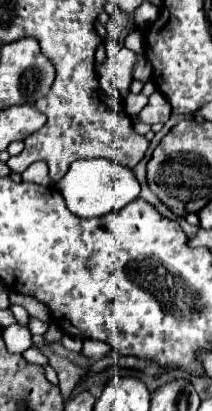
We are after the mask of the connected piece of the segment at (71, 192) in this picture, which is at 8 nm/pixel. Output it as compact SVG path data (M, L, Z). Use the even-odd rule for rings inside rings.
M81 159L75 161L67 175L57 183L59 193L65 197L67 207L77 217L103 217L117 209L123 209L131 201L135 201L141 193L141 185L133 173L133 169L119 167L109 159Z

